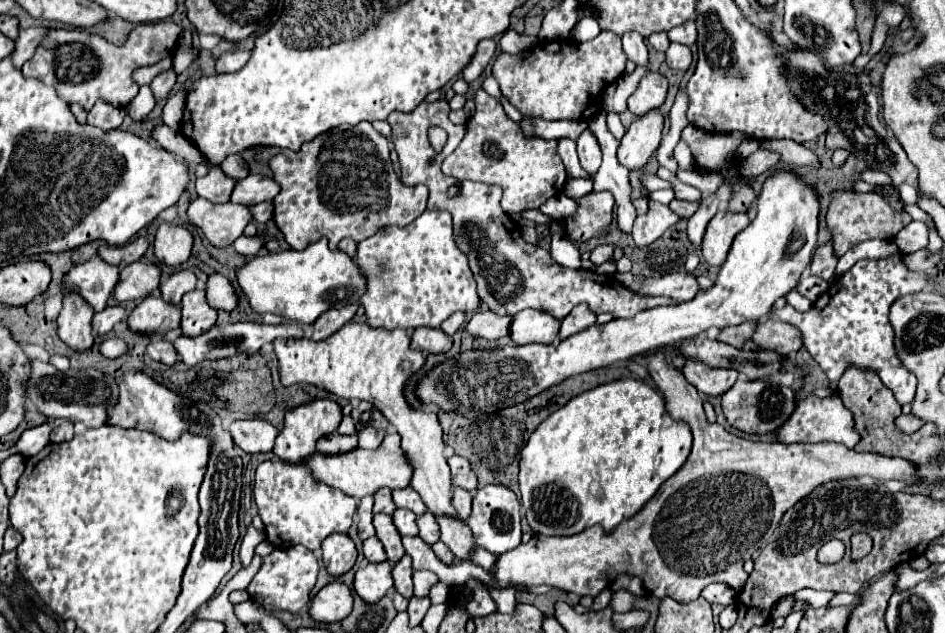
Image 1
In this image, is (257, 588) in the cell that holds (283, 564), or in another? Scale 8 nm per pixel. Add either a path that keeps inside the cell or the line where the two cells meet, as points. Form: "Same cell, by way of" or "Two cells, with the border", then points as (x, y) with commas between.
Same cell, by way of (270, 580), (262, 588)

